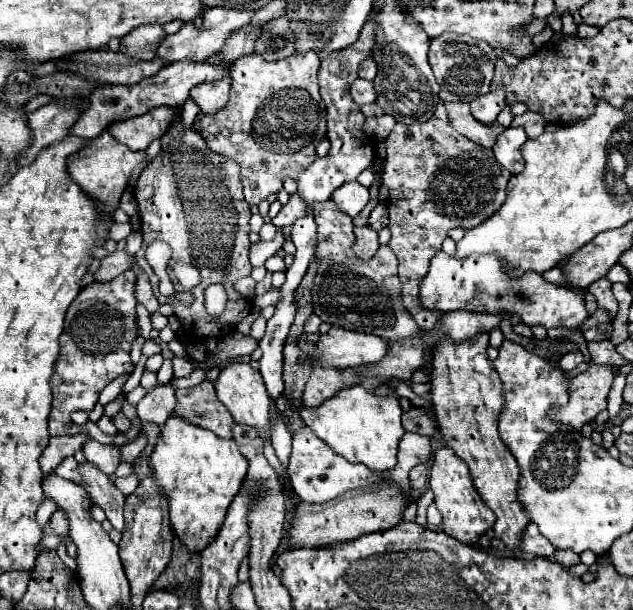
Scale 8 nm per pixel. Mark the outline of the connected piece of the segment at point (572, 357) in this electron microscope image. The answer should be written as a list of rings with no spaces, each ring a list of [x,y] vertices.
[[[570,351],[560,359],[560,367],[564,367],[564,371],[572,371],[574,367],[578,367],[584,361],[584,355],[580,351]]]

